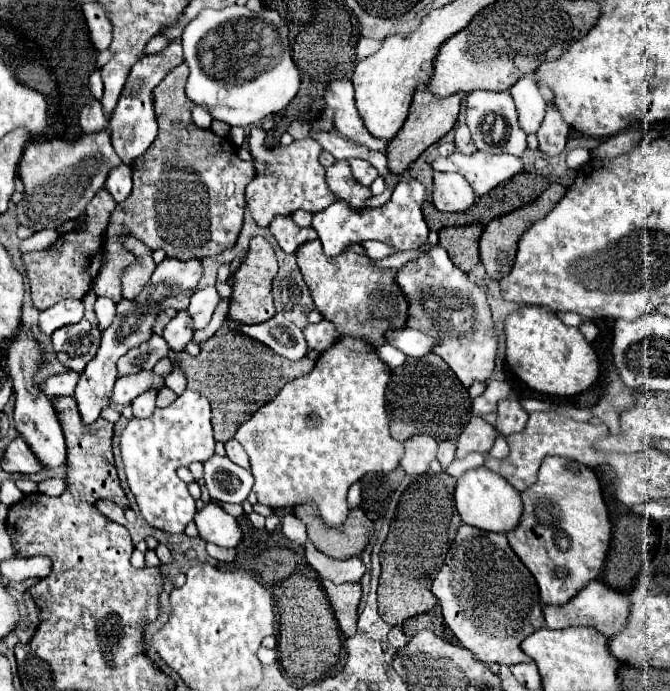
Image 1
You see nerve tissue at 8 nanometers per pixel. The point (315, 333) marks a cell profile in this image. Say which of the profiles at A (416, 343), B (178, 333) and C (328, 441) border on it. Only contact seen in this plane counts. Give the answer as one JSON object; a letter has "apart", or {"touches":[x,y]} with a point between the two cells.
{"A":"apart","B":"apart","C":{"touches":[331,344]}}

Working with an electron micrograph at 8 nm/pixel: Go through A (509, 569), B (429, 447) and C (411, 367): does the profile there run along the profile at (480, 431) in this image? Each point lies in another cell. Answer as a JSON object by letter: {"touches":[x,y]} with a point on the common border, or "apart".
{"A":"apart","B":"apart","C":{"touches":[463,428]}}

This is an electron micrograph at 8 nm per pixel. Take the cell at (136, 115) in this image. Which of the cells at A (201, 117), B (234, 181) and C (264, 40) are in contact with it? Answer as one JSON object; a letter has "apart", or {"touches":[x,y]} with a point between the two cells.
{"A":"apart","B":{"touches":[154,112]},"C":{"touches":[181,49]}}

